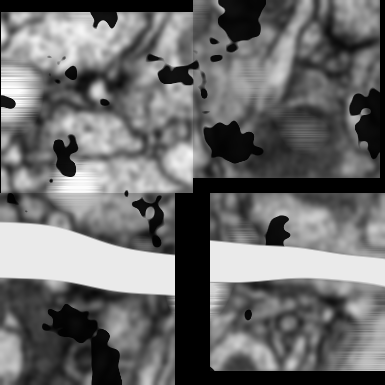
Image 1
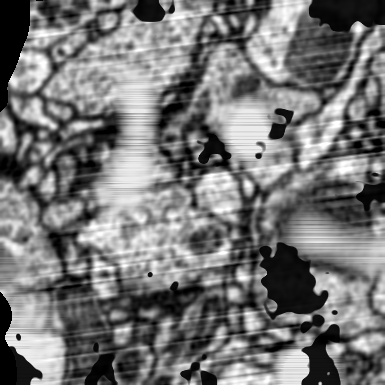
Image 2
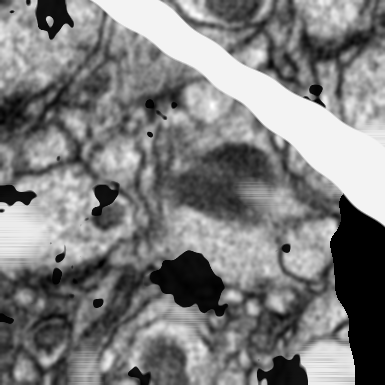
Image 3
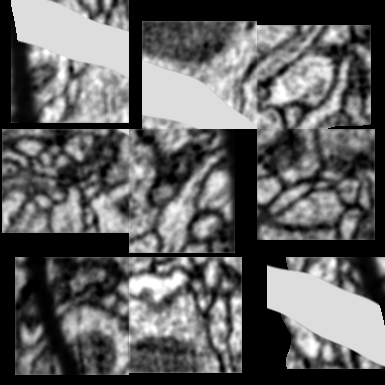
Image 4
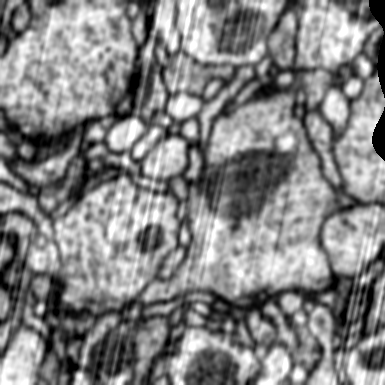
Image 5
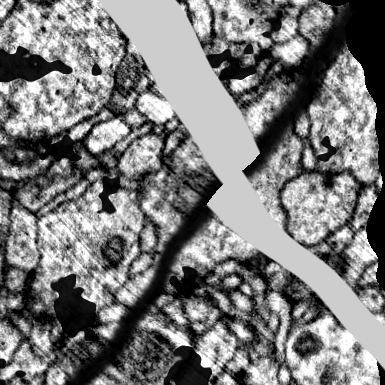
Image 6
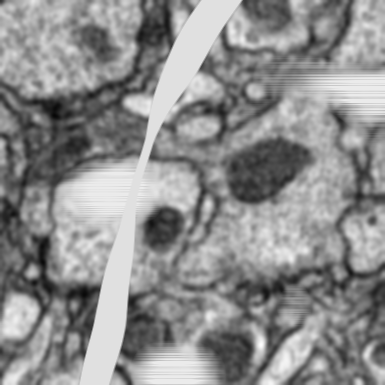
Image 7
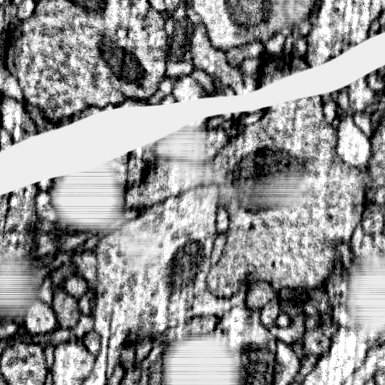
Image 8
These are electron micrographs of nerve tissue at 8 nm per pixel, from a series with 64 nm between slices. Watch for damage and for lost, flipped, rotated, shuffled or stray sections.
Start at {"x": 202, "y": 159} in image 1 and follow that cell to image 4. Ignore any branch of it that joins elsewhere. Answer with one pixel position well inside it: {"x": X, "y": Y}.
{"x": 319, "y": 209}

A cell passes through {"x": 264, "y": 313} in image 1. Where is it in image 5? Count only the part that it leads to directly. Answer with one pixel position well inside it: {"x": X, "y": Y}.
{"x": 291, "y": 302}

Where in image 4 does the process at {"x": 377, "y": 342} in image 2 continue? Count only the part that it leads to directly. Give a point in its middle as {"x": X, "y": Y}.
{"x": 78, "y": 147}

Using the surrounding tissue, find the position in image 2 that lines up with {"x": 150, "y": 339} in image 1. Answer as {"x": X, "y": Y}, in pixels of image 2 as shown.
{"x": 195, "y": 351}

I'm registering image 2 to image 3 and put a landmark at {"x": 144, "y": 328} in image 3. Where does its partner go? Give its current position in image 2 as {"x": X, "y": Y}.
{"x": 222, "y": 367}

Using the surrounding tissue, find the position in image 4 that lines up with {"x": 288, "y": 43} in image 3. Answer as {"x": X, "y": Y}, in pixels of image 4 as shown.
{"x": 207, "y": 269}

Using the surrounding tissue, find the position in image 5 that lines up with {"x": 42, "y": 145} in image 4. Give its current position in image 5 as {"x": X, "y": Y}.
{"x": 297, "y": 305}

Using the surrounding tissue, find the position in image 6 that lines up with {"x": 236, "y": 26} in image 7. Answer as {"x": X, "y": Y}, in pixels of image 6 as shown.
{"x": 222, "y": 16}

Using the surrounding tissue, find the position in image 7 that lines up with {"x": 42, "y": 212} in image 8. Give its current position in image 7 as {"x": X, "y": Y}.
{"x": 0, "y": 159}

